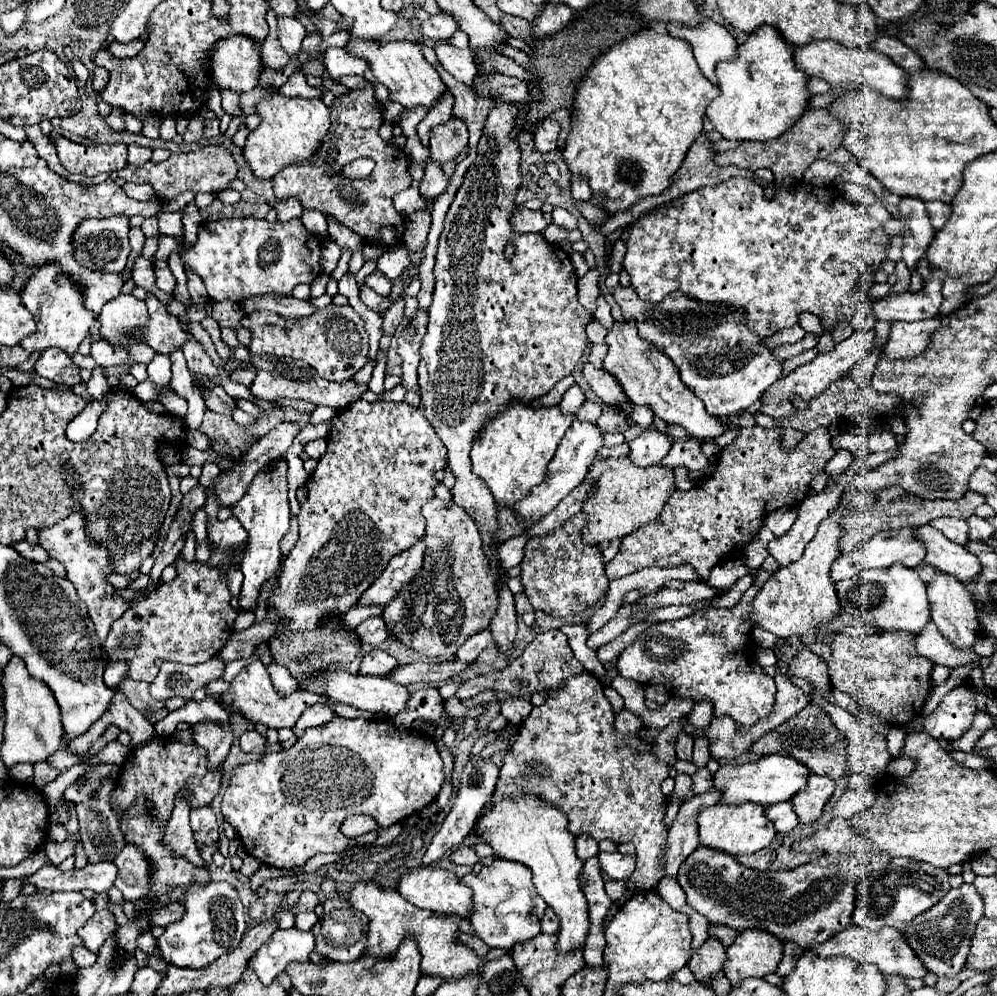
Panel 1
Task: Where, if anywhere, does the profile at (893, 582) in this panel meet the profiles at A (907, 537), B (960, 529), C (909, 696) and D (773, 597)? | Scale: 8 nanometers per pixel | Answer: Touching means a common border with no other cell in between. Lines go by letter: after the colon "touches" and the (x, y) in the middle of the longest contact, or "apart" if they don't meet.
A: touches (877, 568)
B: apart
C: touches (901, 631)
D: touches (836, 595)

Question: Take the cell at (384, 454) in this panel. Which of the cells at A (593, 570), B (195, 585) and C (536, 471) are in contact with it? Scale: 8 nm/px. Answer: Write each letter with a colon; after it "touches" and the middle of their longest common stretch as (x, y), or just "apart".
A: apart
B: touches (225, 643)
C: apart

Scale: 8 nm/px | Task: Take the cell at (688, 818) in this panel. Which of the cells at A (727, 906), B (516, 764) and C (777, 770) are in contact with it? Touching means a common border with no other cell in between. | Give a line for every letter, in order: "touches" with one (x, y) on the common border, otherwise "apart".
A: touches (685, 859)
B: touches (662, 854)
C: touches (720, 791)

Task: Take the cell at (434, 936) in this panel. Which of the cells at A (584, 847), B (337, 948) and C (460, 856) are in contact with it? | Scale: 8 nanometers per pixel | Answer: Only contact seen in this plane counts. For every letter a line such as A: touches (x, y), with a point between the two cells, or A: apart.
A: apart
B: touches (368, 919)
C: apart

